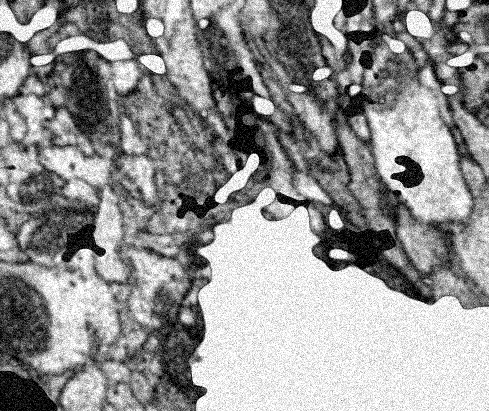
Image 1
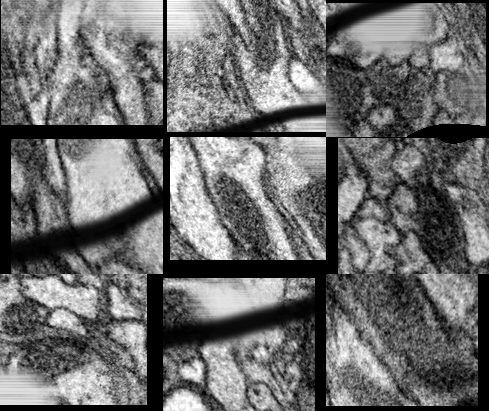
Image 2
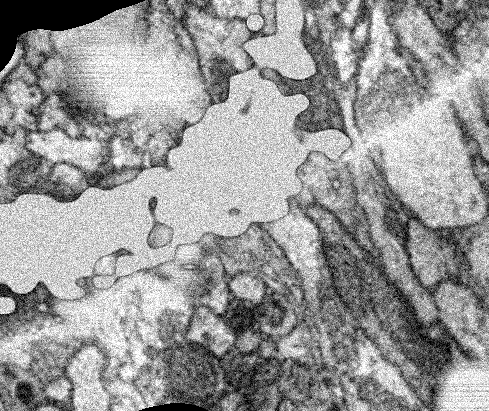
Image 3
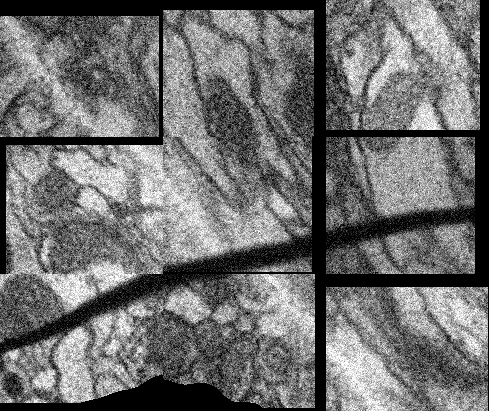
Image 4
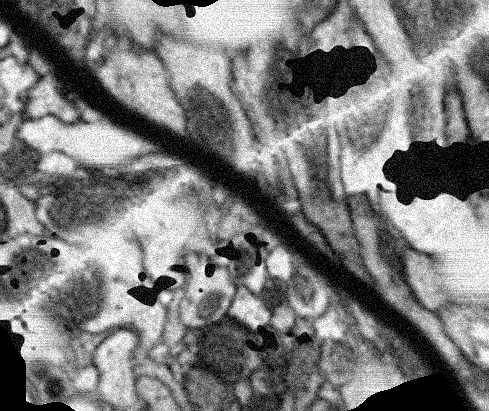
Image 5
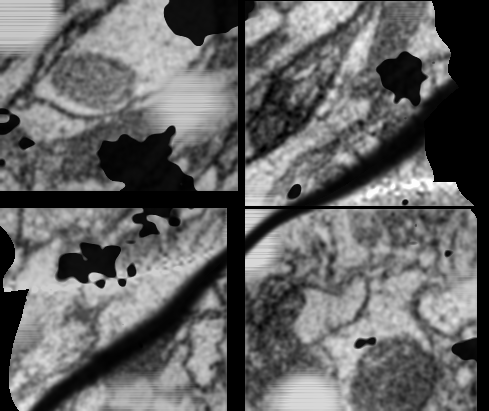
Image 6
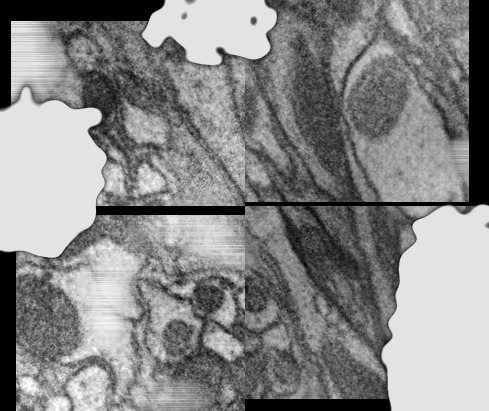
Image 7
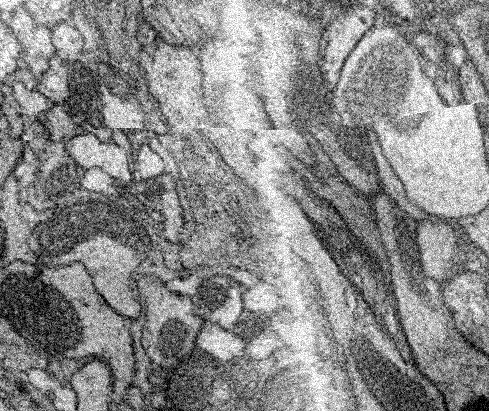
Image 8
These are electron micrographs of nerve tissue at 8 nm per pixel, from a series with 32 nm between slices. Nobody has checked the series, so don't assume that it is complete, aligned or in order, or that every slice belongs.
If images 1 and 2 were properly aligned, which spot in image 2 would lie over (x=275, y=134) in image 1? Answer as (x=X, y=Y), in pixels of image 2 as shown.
(x=283, y=23)

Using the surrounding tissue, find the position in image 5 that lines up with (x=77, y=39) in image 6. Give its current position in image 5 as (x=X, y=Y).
(x=412, y=105)

